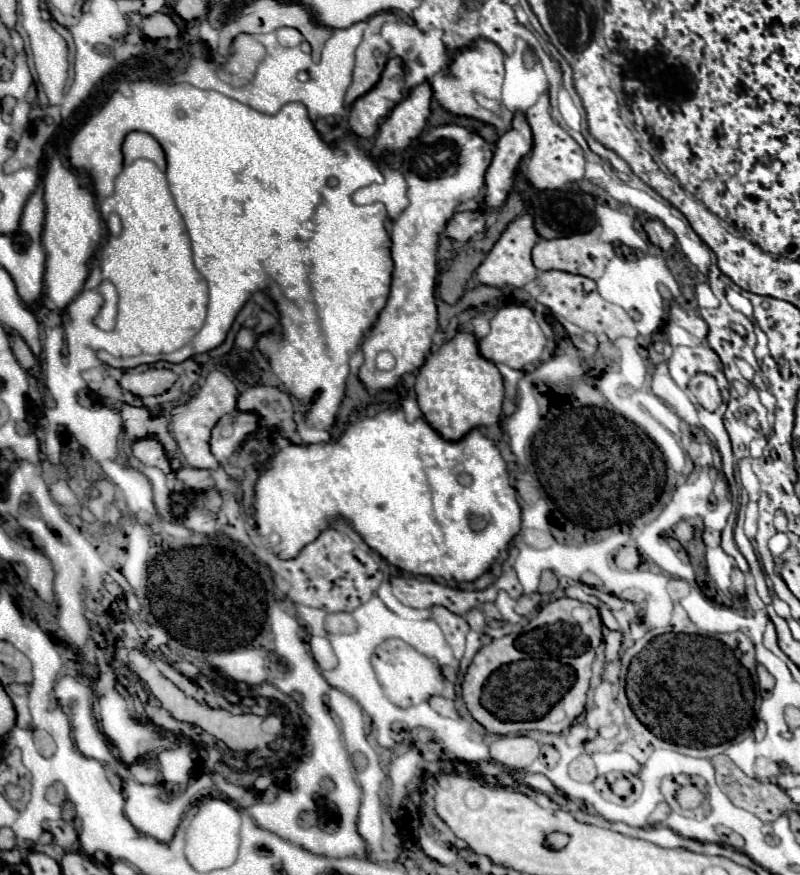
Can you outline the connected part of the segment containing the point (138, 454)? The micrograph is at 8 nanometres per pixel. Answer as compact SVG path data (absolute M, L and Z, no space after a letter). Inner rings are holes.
M140 439L140 443L132 443L132 455L148 467L158 467L162 471L168 471L168 461L164 459L164 451L154 439Z

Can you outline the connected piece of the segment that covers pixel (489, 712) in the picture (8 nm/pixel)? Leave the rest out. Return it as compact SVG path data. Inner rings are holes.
M568 597L556 599L546 607L542 607L540 613L522 629L520 635L506 635L494 639L476 653L462 681L462 699L470 709L472 717L478 723L482 723L482 727L490 733L508 735L532 729L562 733L584 711L586 693L592 677L594 651L600 645L600 641L602 641L602 621L596 607ZM578 607L582 607L584 613L578 613ZM492 679L496 681L496 685L488 683Z

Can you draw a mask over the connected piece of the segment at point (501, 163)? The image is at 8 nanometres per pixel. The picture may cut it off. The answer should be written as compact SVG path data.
M516 111L510 129L496 143L494 159L492 159L488 175L486 175L488 195L482 205L484 211L498 209L504 203L504 199L514 183L512 175L516 175L516 167L520 165L520 159L524 159L530 149L532 149L530 125L528 125L524 113Z

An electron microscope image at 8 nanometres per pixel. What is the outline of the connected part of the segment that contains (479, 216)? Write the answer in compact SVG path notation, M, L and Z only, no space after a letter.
M482 209L462 211L452 217L452 223L446 227L446 235L456 241L470 241L474 235L486 231L486 213Z

